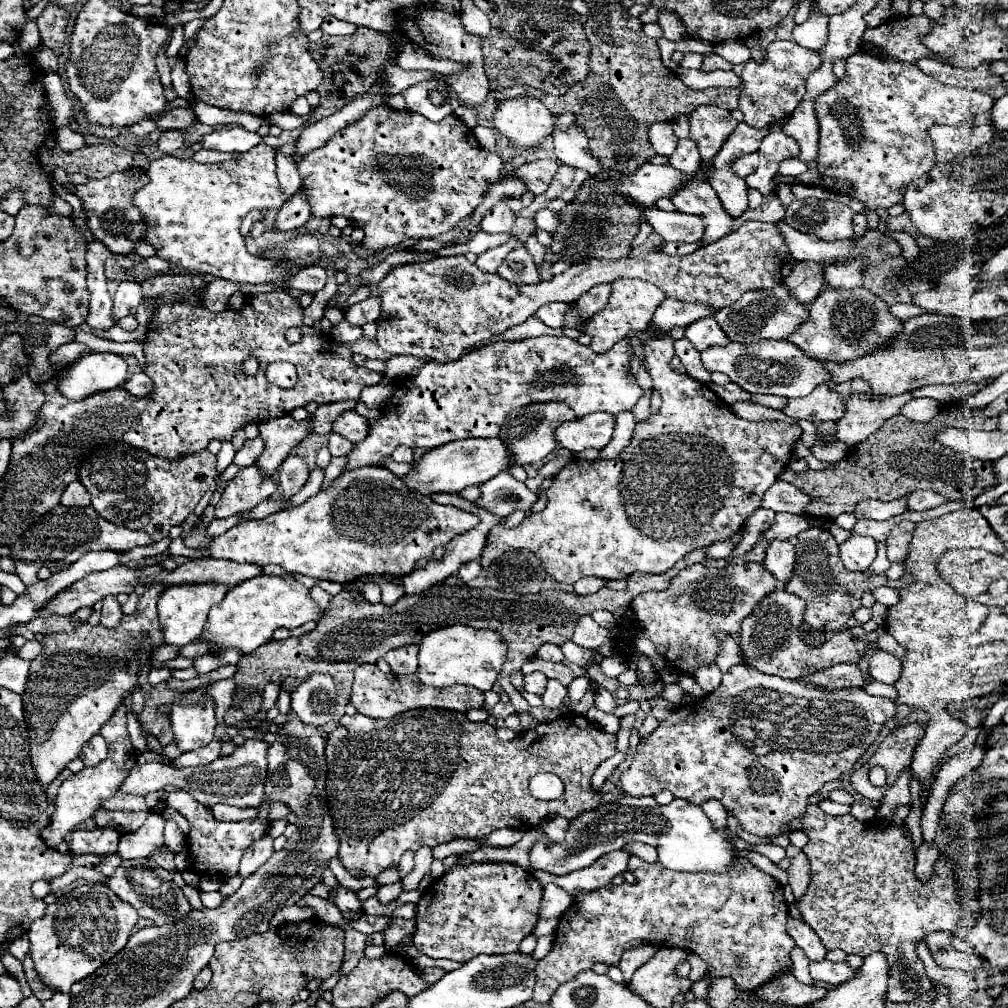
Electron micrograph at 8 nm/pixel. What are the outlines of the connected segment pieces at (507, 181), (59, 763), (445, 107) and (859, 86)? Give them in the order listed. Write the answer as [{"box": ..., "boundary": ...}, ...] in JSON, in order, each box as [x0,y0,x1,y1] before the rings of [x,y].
[{"box":[466,157,528,239],"boundary":[[[502,157],[502,161],[504,161],[502,181],[490,187],[490,191],[486,193],[484,201],[480,203],[480,207],[472,213],[470,225],[468,225],[468,231],[466,231],[468,239],[478,231],[480,219],[484,217],[484,213],[486,213],[492,205],[496,205],[498,201],[504,201],[504,199],[512,199],[512,197],[514,197],[514,199],[520,199],[520,197],[528,191],[528,187],[524,187],[526,183],[524,183],[524,181],[516,175],[516,171],[512,169],[512,157]]]},{"box":[22,583,164,787],"boundary":[[[148,583],[144,595],[138,599],[138,611],[124,615],[114,629],[106,629],[102,623],[96,627],[82,623],[70,633],[44,637],[42,653],[30,663],[30,675],[22,695],[32,763],[44,787],[78,757],[84,743],[100,731],[116,707],[140,685],[140,651],[146,651],[150,659],[152,651],[164,645],[156,609],[164,589],[164,583]]]},{"box":[404,81,452,121],"boundary":[[[428,81],[428,83],[418,83],[408,87],[404,91],[404,99],[410,111],[424,115],[430,121],[442,121],[446,115],[452,113],[450,105],[450,87],[440,81]]]},{"box":[816,51,994,227],"boundary":[[[864,51],[846,59],[846,77],[838,81],[832,91],[826,91],[816,101],[816,115],[820,123],[820,151],[818,151],[818,171],[824,175],[822,187],[834,189],[838,179],[848,179],[854,185],[854,199],[868,207],[868,227],[876,227],[876,209],[888,209],[904,201],[906,187],[926,175],[936,165],[936,155],[928,129],[934,125],[958,125],[970,115],[980,115],[992,109],[994,99],[982,91],[948,87],[918,71],[912,63],[884,63]]]}]

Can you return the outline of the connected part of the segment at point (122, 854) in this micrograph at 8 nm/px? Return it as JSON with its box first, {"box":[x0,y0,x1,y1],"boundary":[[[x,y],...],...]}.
{"box":[116,813,166,859],"boundary":[[[150,813],[146,823],[136,831],[124,835],[124,843],[118,845],[116,855],[120,859],[134,859],[134,857],[150,857],[154,851],[162,851],[166,847],[164,837],[164,819],[156,813]]]}

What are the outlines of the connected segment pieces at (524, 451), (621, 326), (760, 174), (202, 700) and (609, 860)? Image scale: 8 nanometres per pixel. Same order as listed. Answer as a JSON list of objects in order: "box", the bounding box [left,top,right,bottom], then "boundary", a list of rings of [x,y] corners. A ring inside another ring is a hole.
[{"box":[500,401,578,465],"boundary":[[[548,401],[548,403],[530,403],[526,407],[514,409],[506,421],[502,423],[500,429],[500,439],[504,439],[508,443],[508,449],[514,455],[514,465],[526,465],[526,463],[538,463],[544,457],[548,457],[554,449],[556,449],[556,437],[554,431],[566,423],[566,421],[574,421],[578,419],[576,413],[562,401]]]},{"box":[584,279,664,353],"boundary":[[[616,279],[616,283],[612,283],[612,293],[608,299],[608,305],[596,313],[590,321],[586,321],[584,325],[584,333],[588,333],[592,337],[592,349],[594,353],[604,353],[608,349],[612,349],[612,345],[616,345],[620,339],[626,337],[626,333],[630,329],[638,329],[644,331],[656,311],[656,307],[664,301],[664,291],[660,291],[656,285],[642,281],[642,279]]]},{"box":[746,115,800,195],"boundary":[[[788,115],[782,119],[776,119],[768,129],[770,133],[764,137],[758,155],[760,155],[760,165],[756,173],[746,177],[746,185],[758,185],[762,195],[772,195],[776,191],[776,185],[772,177],[778,173],[778,165],[788,159],[788,157],[798,157],[800,147],[798,143],[784,133],[784,125],[788,123]]]},{"box":[170,685,216,751],"boundary":[[[200,685],[194,691],[184,693],[182,701],[176,703],[170,711],[174,741],[180,751],[192,751],[206,747],[214,737],[216,715],[214,715],[214,699],[206,693],[208,685]]]},{"box":[533,849,632,897],"boundary":[[[620,849],[620,851],[612,851],[608,855],[602,855],[592,867],[574,871],[570,875],[557,876],[540,870],[535,871],[533,875],[538,881],[550,880],[552,883],[556,883],[558,887],[566,889],[572,897],[576,897],[576,893],[594,891],[602,885],[608,885],[618,873],[624,873],[630,855],[632,853]]]}]

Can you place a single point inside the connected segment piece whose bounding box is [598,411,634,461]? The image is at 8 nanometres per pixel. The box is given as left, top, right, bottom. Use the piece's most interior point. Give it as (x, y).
(624, 422)

